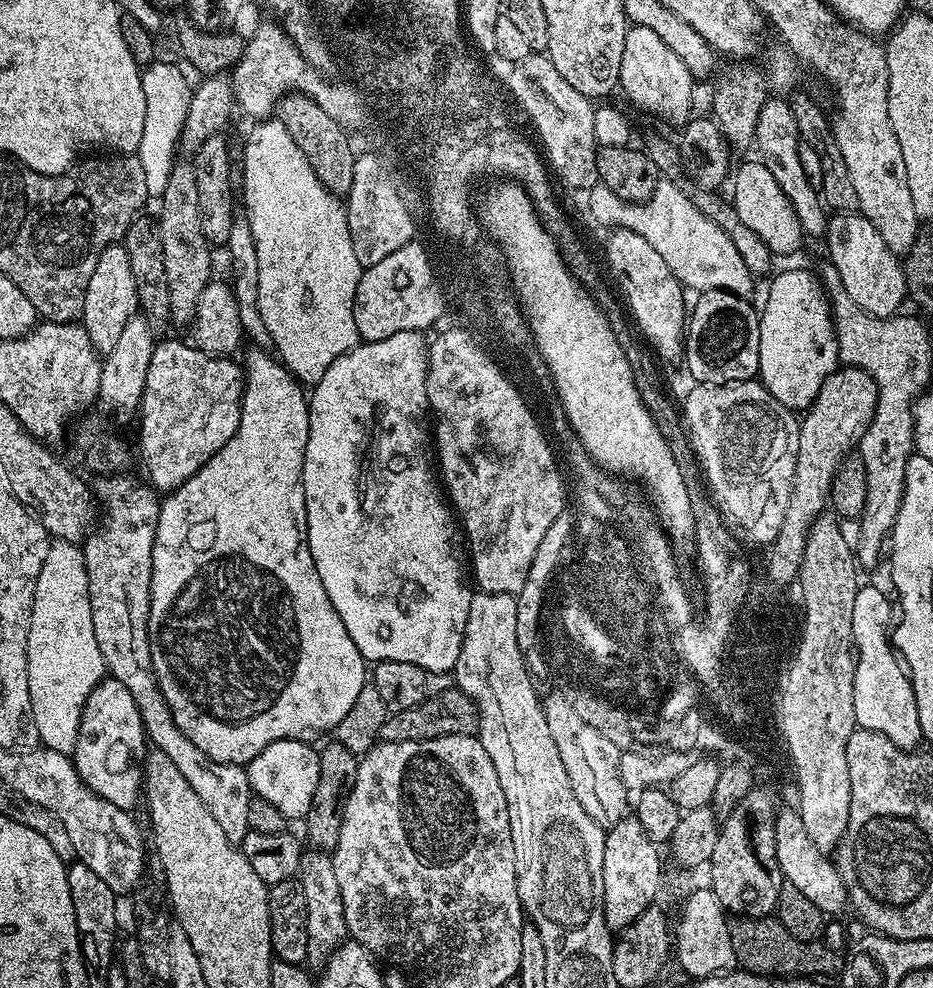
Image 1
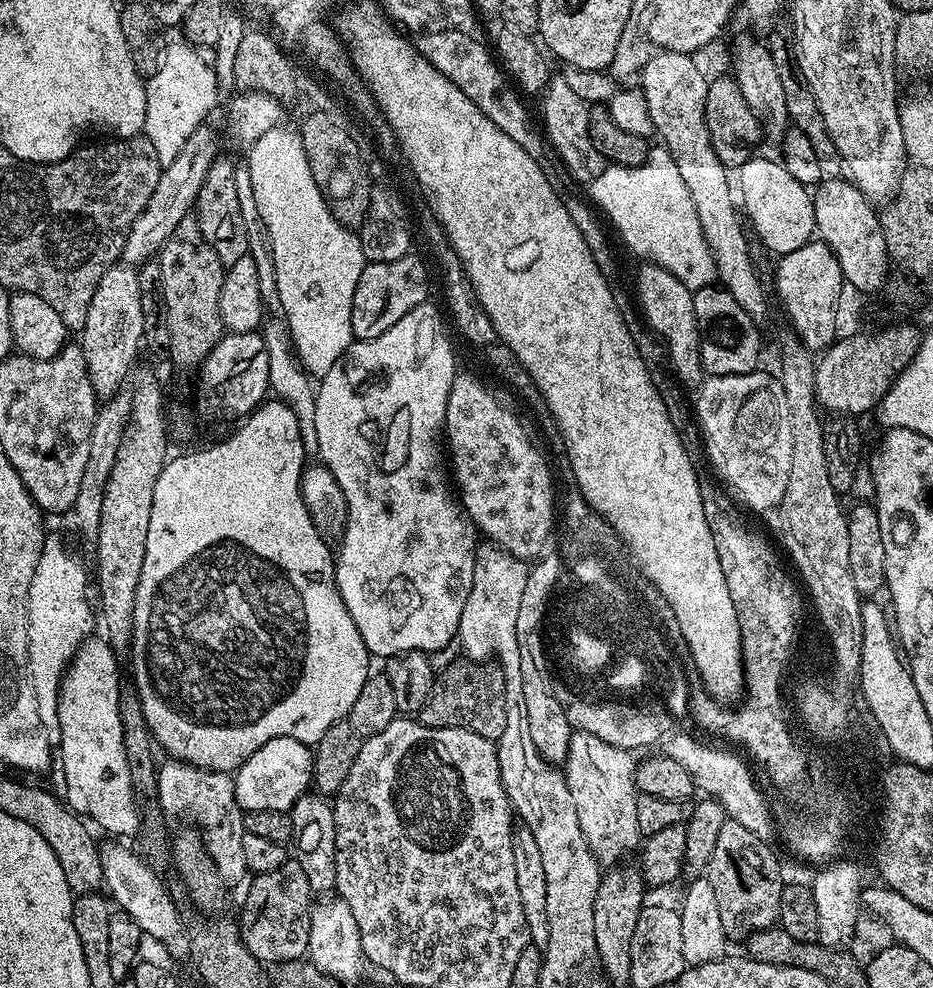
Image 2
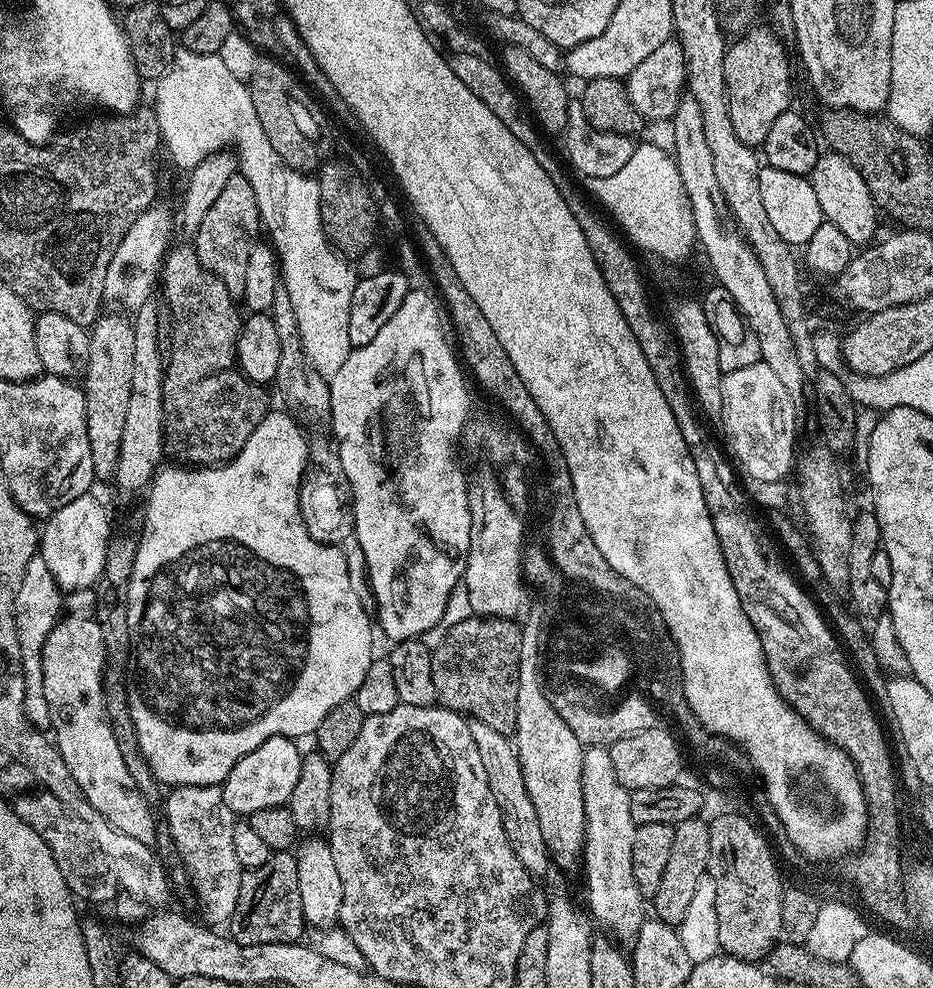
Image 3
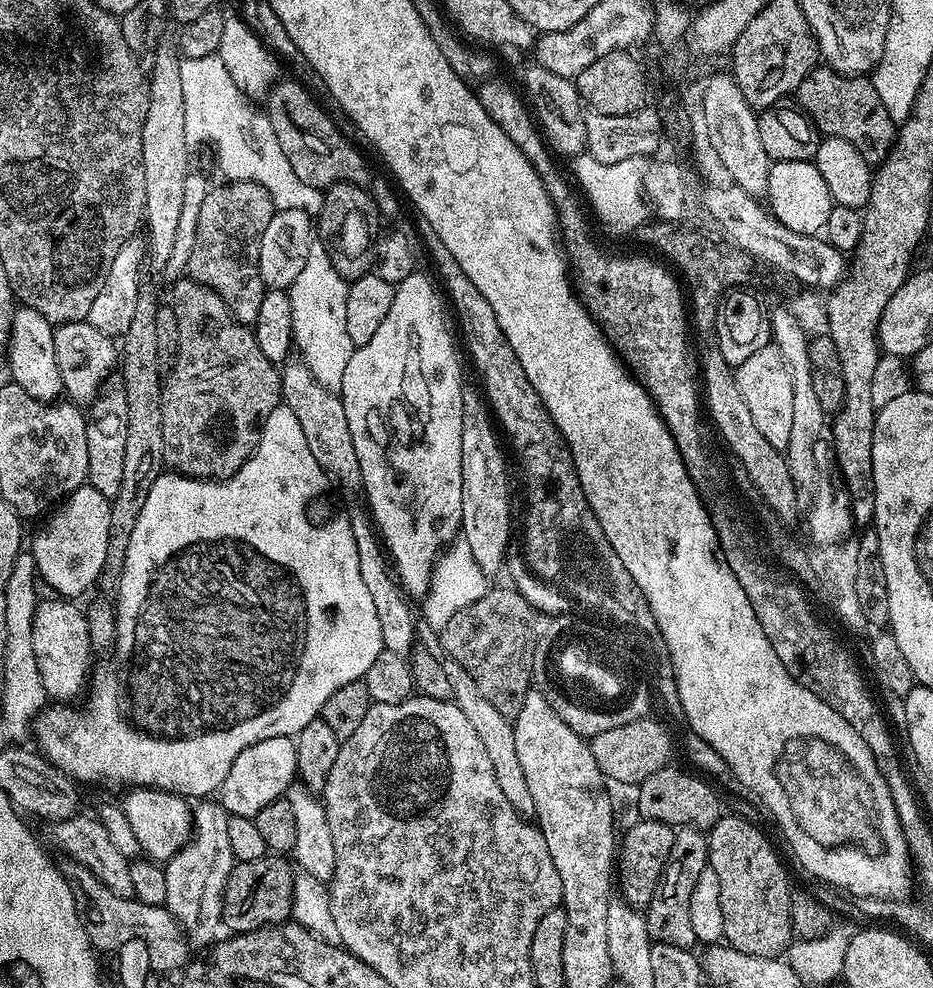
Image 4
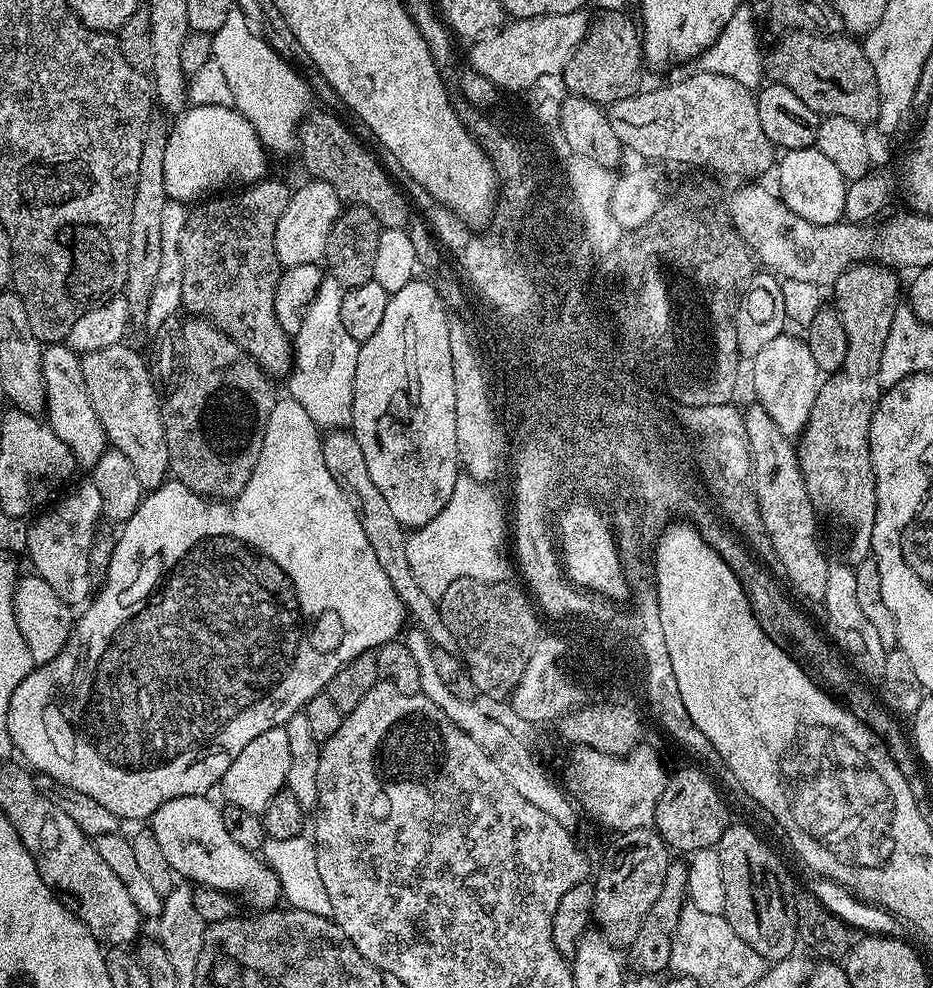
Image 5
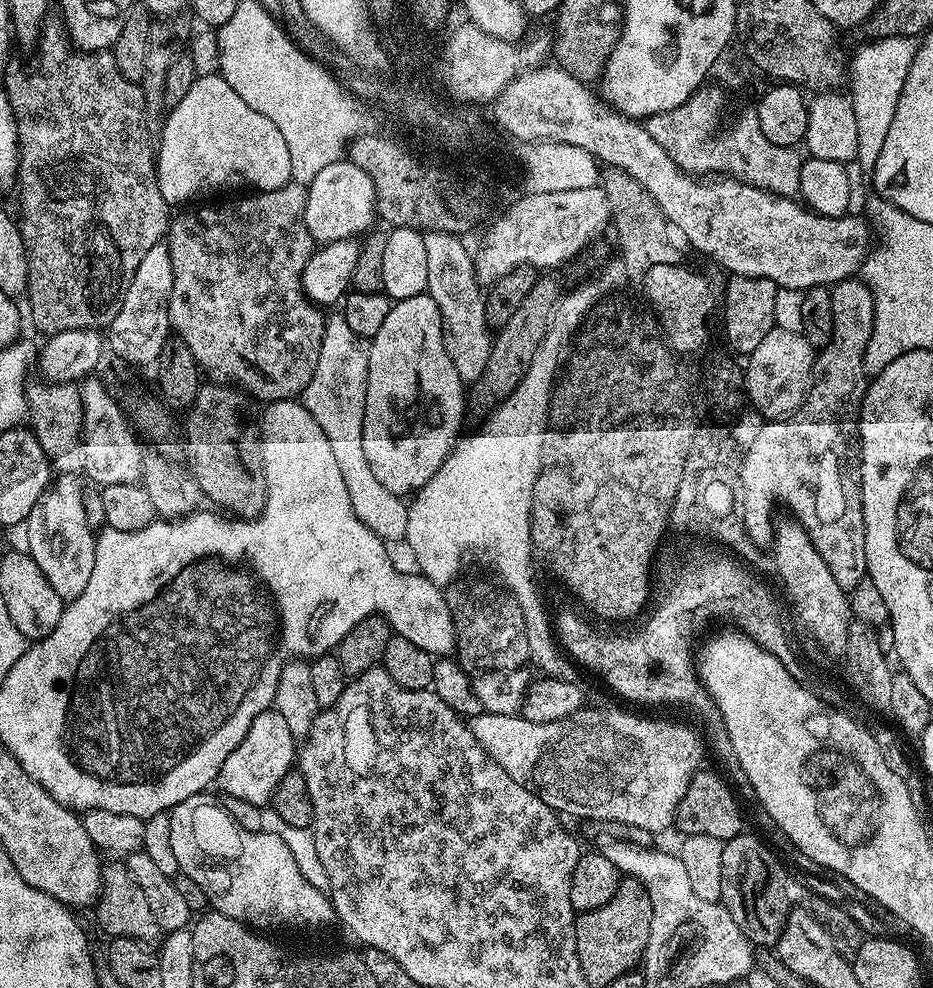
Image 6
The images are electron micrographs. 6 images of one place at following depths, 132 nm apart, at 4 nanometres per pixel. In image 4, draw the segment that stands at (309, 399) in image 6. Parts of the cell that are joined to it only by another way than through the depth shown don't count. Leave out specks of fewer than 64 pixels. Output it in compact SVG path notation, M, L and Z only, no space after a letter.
M314 246L306 258L306 266L302 266L302 274L294 278L291 288L287 289L290 298L290 306L294 314L294 326L292 338L295 351L300 351L299 359L322 382L322 386L338 390L342 386L342 374L346 374L346 362L350 362L354 346L350 342L350 334L346 330L346 294L348 293L349 281L341 278L338 270L328 257L328 250L323 246Z

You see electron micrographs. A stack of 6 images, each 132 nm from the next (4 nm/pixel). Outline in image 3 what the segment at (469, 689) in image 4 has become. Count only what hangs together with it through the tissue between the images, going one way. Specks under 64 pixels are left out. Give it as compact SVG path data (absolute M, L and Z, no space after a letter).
M469 719L468 729L470 738L474 738L474 746L478 746L478 754L482 757L486 782L490 782L490 790L502 812L506 838L524 868L533 877L540 878L540 875L547 872L548 864L551 865L552 860L546 846L546 838L542 838L542 826L538 826L538 814L534 810L534 802L530 802L530 794L526 790L522 766L513 741L507 736L498 734L494 726L486 726L486 722L481 720Z

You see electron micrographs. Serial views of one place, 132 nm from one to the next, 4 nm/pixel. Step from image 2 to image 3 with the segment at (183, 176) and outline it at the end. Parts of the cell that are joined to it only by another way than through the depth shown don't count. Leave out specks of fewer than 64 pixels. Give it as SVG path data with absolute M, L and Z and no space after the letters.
M159 206L150 207L134 218L134 226L130 226L130 230L126 230L126 238L118 242L118 250L114 250L114 258L110 258L110 267L106 270L104 298L109 305L135 310L141 308L147 300L153 299L152 287L157 287L164 257L170 246L168 227L172 220L174 224L173 213L171 216Z

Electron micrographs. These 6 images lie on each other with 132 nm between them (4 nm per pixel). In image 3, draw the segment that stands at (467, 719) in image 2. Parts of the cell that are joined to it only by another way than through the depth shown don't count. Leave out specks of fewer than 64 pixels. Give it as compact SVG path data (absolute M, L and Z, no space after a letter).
M475 614L450 628L442 644L432 650L436 704L486 722L486 726L494 726L498 734L511 737L518 722L521 631L515 619Z

